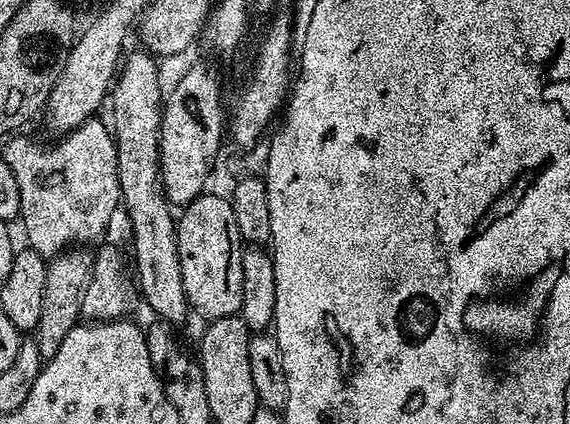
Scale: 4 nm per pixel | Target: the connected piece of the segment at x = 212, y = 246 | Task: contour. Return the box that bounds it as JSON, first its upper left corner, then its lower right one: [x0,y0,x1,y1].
[177,194,244,322]

